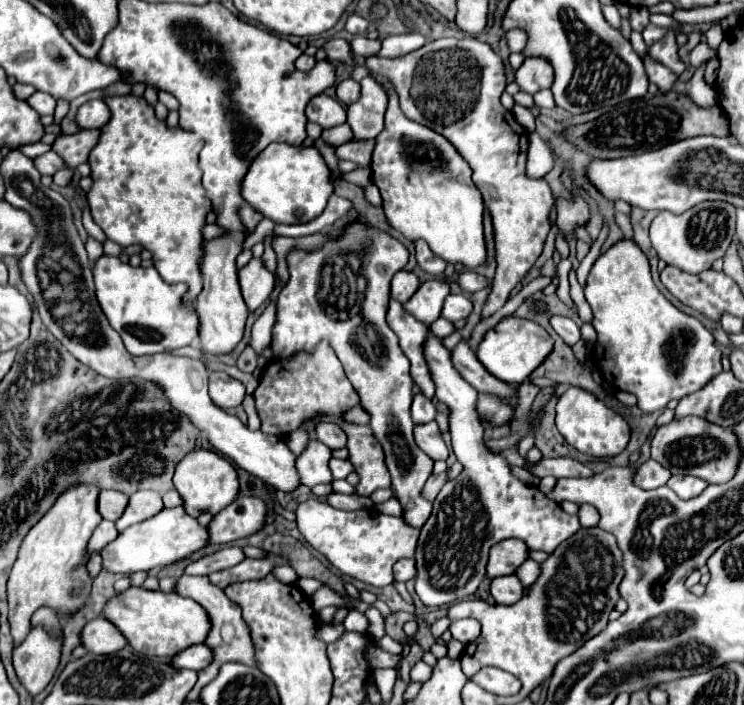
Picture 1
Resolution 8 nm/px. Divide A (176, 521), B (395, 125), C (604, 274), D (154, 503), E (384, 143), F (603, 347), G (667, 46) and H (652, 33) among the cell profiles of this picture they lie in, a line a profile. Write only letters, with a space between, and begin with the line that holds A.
A
B E
C F
D
G
H

